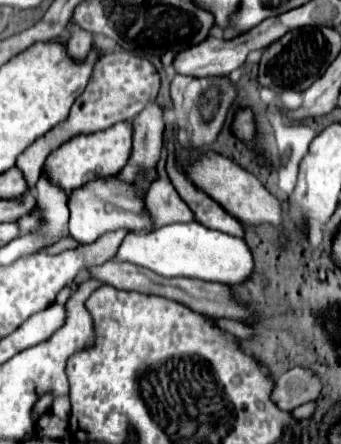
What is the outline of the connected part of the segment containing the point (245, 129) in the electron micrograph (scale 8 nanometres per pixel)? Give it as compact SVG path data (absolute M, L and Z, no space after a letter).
M240 110L234 116L234 126L232 126L234 134L244 140L244 142L252 142L254 140L254 116L250 110Z

